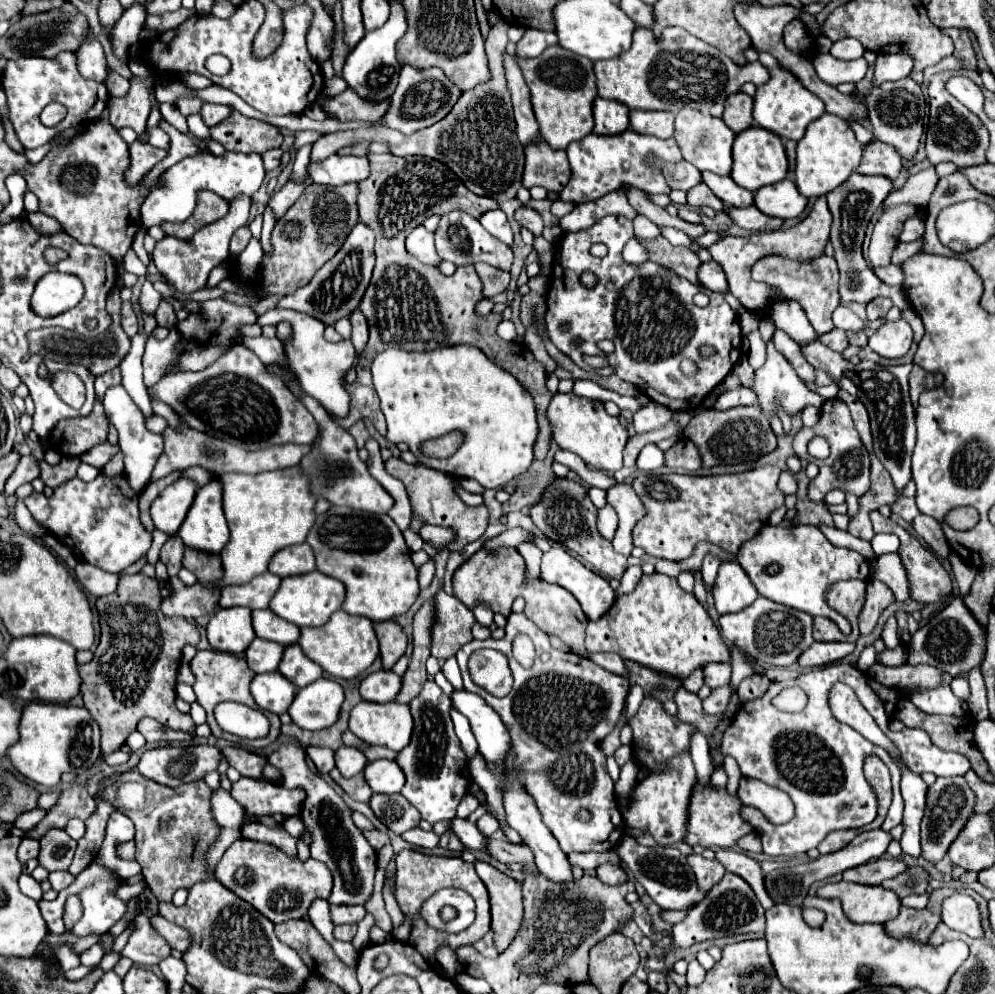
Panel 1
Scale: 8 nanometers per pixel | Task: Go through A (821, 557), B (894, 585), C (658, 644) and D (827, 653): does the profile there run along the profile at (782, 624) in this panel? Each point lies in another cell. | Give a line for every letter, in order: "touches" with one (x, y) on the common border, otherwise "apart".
A: touches (786, 605)
B: apart
C: touches (721, 634)
D: touches (802, 652)

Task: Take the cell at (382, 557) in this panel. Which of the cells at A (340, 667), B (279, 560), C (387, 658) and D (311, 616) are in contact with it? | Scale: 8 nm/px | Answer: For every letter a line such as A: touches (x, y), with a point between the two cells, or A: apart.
A: touches (357, 615)
B: touches (313, 553)
C: touches (384, 620)
D: touches (336, 579)

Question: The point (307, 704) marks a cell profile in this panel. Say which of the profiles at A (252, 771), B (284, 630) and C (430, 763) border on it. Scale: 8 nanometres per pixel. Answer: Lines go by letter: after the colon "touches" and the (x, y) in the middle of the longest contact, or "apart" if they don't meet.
A: apart
B: apart
C: apart

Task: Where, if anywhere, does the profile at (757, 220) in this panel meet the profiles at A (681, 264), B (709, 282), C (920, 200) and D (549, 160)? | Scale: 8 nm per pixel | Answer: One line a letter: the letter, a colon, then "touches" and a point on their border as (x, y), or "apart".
A: apart
B: apart
C: apart
D: apart

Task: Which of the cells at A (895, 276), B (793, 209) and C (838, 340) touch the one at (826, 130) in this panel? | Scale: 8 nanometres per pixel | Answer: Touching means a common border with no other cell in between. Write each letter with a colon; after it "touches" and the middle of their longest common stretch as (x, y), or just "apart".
A: apart
B: touches (797, 189)
C: apart

